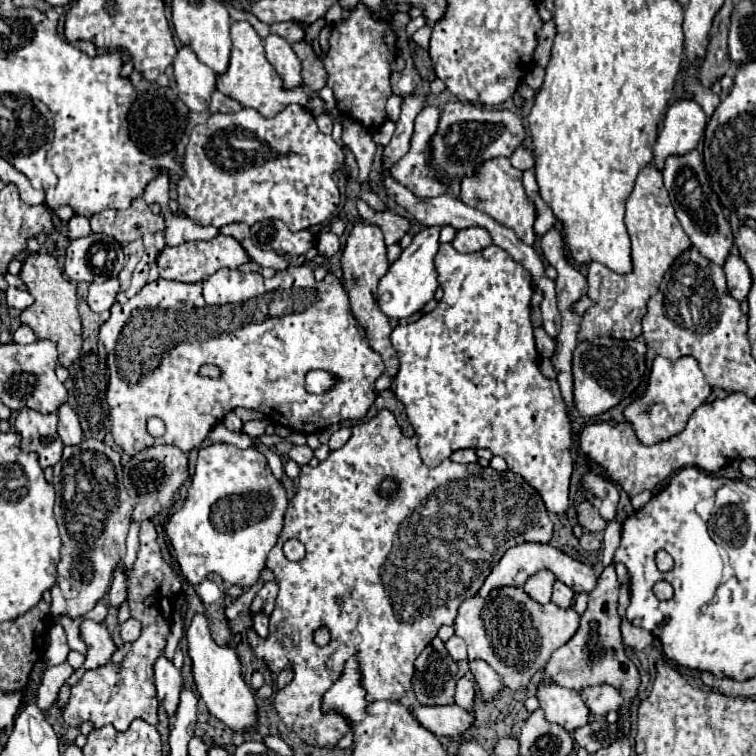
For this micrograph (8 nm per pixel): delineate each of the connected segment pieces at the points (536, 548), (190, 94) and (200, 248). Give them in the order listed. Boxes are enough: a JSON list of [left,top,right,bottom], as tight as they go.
[[479,543,597,597],[173,47,217,111],[157,235,249,283]]

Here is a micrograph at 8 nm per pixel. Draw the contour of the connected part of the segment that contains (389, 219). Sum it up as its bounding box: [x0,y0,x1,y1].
[357,199,411,245]

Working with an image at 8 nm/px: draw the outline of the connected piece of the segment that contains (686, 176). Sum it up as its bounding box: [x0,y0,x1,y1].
[663,149,733,265]

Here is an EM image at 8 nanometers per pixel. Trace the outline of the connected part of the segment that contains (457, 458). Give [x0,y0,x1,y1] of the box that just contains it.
[449,449,477,463]

